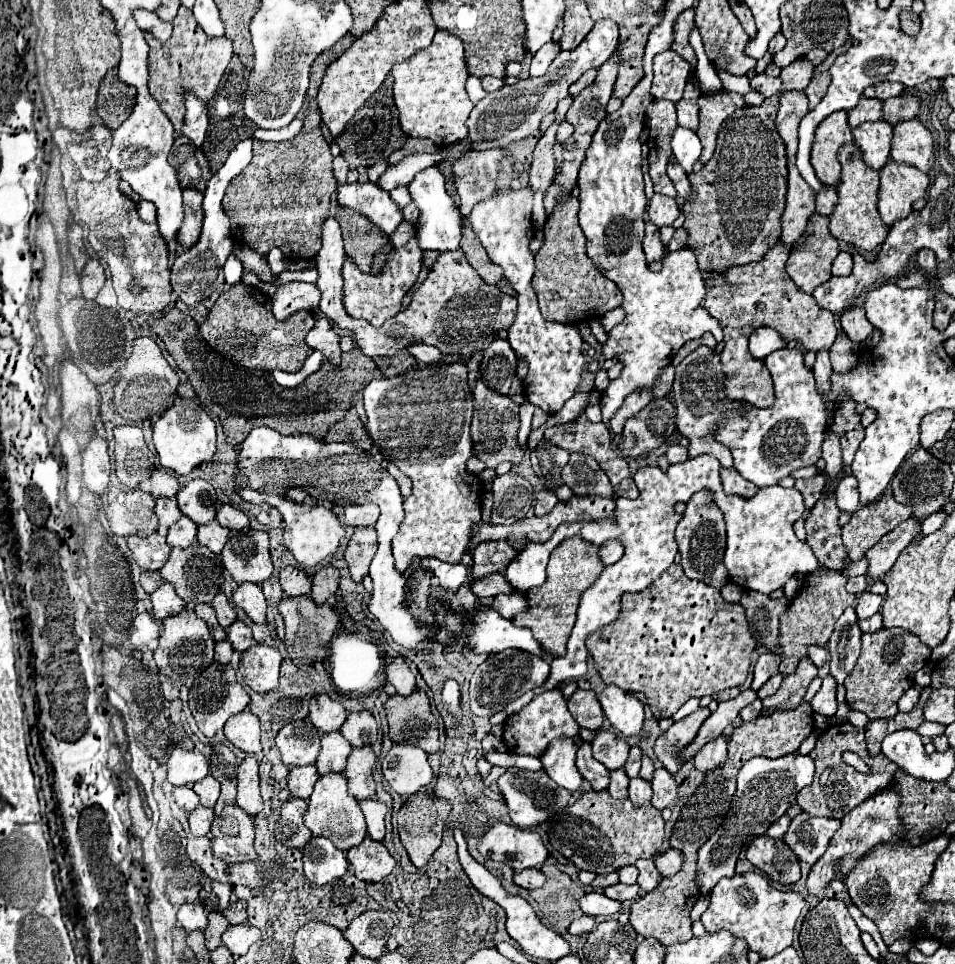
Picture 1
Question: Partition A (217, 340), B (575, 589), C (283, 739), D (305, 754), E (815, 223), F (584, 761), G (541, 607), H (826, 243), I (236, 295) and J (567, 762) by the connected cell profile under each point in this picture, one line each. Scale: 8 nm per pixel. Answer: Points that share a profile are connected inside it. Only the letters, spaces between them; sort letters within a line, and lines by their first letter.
A I
B G
C D
E H
F
J

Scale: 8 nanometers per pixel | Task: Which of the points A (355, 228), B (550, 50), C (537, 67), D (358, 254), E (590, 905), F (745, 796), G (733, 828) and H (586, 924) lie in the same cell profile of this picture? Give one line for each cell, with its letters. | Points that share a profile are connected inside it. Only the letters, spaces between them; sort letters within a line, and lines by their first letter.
A D
B C
E
F G
H

